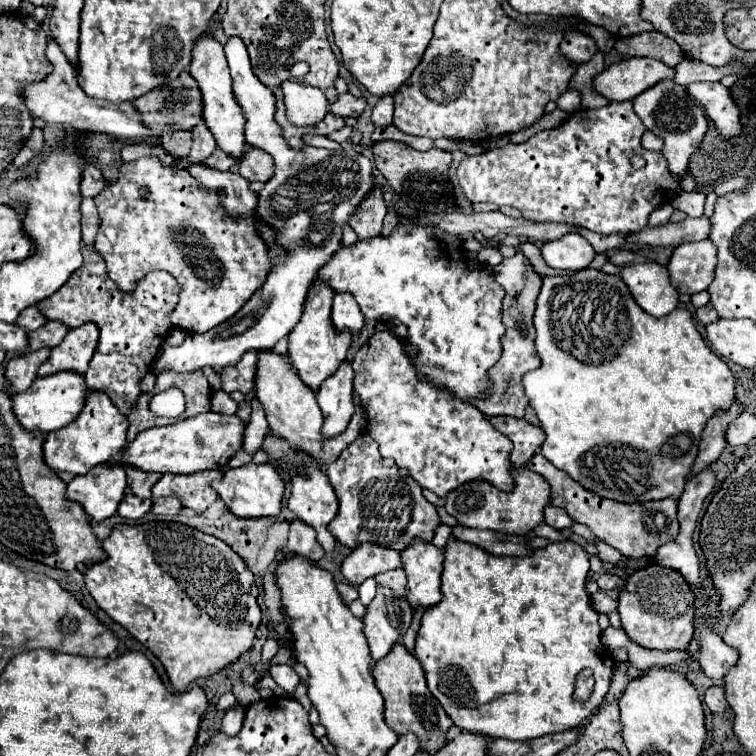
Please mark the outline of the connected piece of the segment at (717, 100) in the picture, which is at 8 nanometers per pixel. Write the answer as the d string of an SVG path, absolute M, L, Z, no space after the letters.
M693 83L687 91L703 105L721 137L733 139L743 131L739 109L731 97L731 91L723 83Z

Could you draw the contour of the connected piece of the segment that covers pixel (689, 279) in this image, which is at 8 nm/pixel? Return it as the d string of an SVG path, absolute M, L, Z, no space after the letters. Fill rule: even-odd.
M711 241L687 243L673 249L671 261L667 265L671 285L679 293L699 293L711 285L713 269L715 269L715 247Z

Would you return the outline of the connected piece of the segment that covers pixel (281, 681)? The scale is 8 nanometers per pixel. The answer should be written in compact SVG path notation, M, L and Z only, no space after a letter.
M271 665L269 667L269 675L275 679L275 683L279 687L283 687L289 695L295 691L297 683L299 683L299 675L293 671L291 665Z

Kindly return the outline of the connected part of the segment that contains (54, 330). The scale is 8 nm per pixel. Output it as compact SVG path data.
M47 321L43 327L39 327L37 331L29 333L29 351L37 351L43 347L55 347L63 341L63 337L67 335L67 327L59 325L57 321Z

